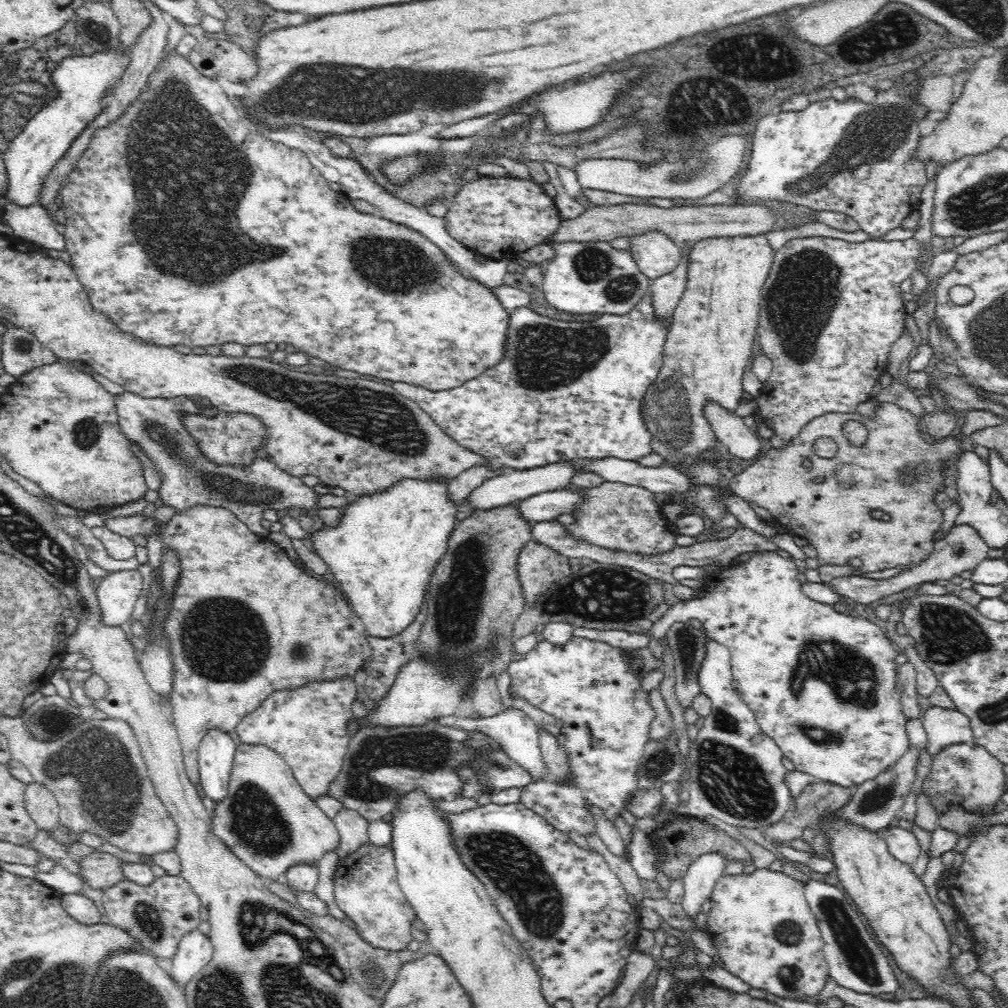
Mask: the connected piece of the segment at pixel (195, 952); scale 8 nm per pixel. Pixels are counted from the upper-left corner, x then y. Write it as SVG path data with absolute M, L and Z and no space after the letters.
M191 929L179 937L174 955L169 958L168 966L174 980L184 984L192 974L199 973L212 954L212 945L199 929Z

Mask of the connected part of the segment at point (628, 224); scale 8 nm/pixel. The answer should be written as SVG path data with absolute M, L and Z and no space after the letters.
M748 203L744 205L727 206L714 204L714 206L673 206L660 208L642 204L622 204L615 206L599 206L586 204L586 212L578 218L561 220L558 216L557 230L544 238L544 244L553 242L598 242L638 235L647 229L656 229L665 233L675 243L700 238L736 237L736 236L762 236L770 233L775 224L774 213L767 203Z

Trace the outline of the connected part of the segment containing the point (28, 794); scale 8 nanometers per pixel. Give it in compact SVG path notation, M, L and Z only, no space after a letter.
M24 783L24 809L36 823L37 830L52 834L58 826L58 801L50 790L38 783Z

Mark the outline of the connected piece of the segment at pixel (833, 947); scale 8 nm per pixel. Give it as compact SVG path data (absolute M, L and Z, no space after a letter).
M808 880L802 883L804 898L810 911L816 918L818 931L823 944L822 955L828 965L828 979L858 993L886 998L888 994L898 994L900 984L890 966L890 960L884 955L879 945L868 931L866 922L846 896L832 880Z

